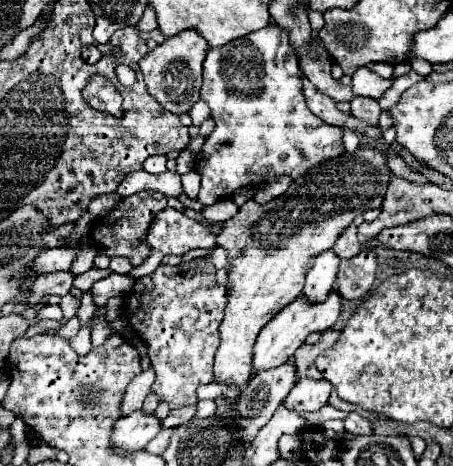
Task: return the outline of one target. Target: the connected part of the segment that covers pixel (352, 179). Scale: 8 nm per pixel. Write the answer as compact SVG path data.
M357 148L355 152L343 152L341 156L335 156L335 158L331 158L329 162L321 162L319 166L307 170L301 178L297 178L297 180L291 182L291 186L289 186L289 190L287 190L285 194L281 194L279 198L275 198L275 200L271 200L271 202L267 202L267 204L257 204L255 200L247 200L247 202L241 206L241 210L235 214L235 218L231 218L231 220L225 222L223 232L217 236L217 246L221 246L221 248L227 250L227 254L229 254L229 258L231 258L231 262L233 262L233 268L231 268L231 272L229 272L231 288L229 288L229 296L227 296L229 302L227 302L227 308L225 308L225 320L223 320L221 328L219 328L221 346L219 346L217 354L215 354L215 382L227 384L227 386L243 386L243 388L247 386L247 382L249 382L249 378L251 378L251 350L253 350L255 338L257 338L257 334L261 332L261 328L263 328L279 310L283 310L283 306L291 304L291 302L301 294L303 284L305 284L305 274L307 274L307 270L313 266L313 260L315 260L321 252L333 248L335 240L337 240L337 238L343 234L343 230L355 220L355 216L357 216L357 214L363 214L363 212L369 210L369 208L379 208L379 206L381 206L381 202L383 202L383 198L385 198L385 192L387 192L387 186L389 186L389 168L387 168L387 164L385 164L385 156L383 156L377 148Z

